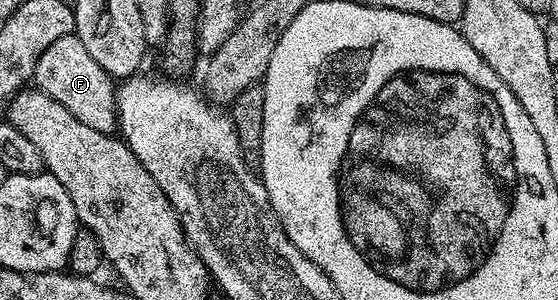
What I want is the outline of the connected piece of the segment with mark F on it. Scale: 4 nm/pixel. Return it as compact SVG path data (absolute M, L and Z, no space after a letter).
M75 33L58 37L46 53L42 53L36 62L34 83L39 90L46 92L58 105L66 105L78 121L90 125L90 129L98 129L98 133L113 134L118 127L118 112L116 110L117 84L111 75L90 57L86 45Z

